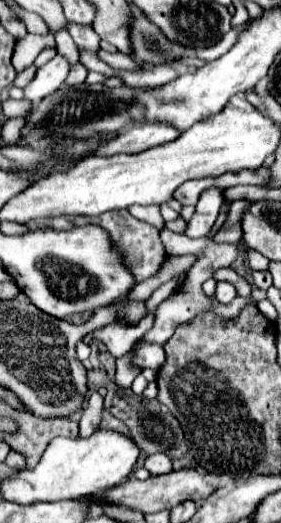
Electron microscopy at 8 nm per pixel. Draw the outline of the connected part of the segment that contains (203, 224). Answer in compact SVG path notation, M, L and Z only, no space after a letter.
M211 187L211 189L203 191L203 195L199 197L195 215L187 223L185 235L191 239L205 237L209 233L209 229L213 227L221 205L223 205L223 189L221 187Z

